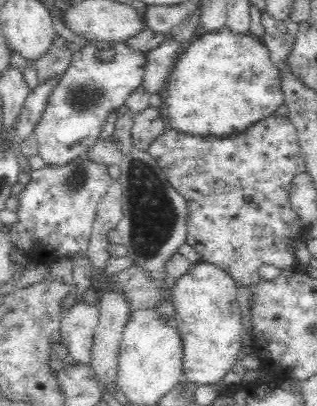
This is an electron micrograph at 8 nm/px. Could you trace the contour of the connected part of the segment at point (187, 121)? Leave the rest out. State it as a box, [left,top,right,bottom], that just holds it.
[164,27,284,140]

